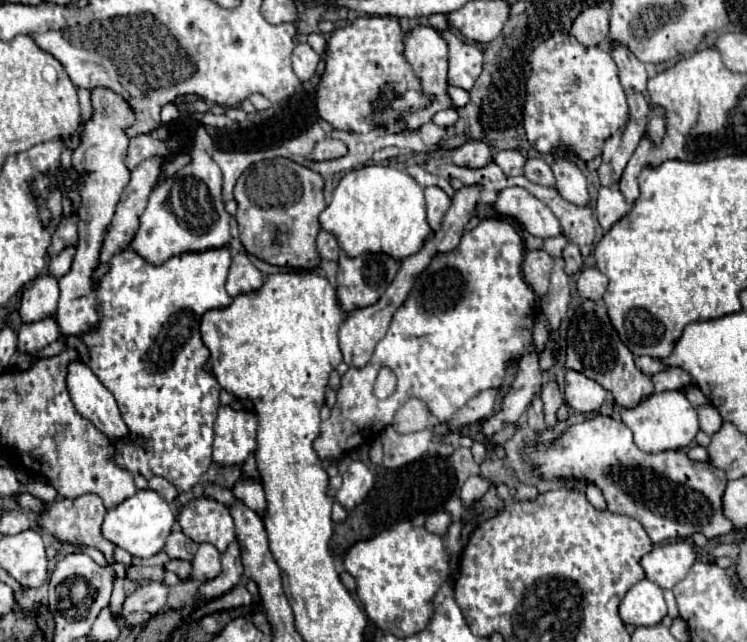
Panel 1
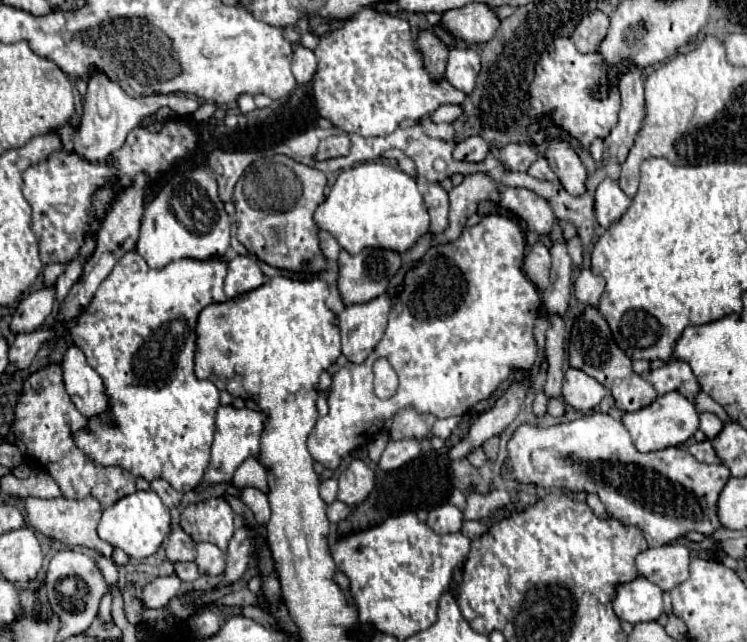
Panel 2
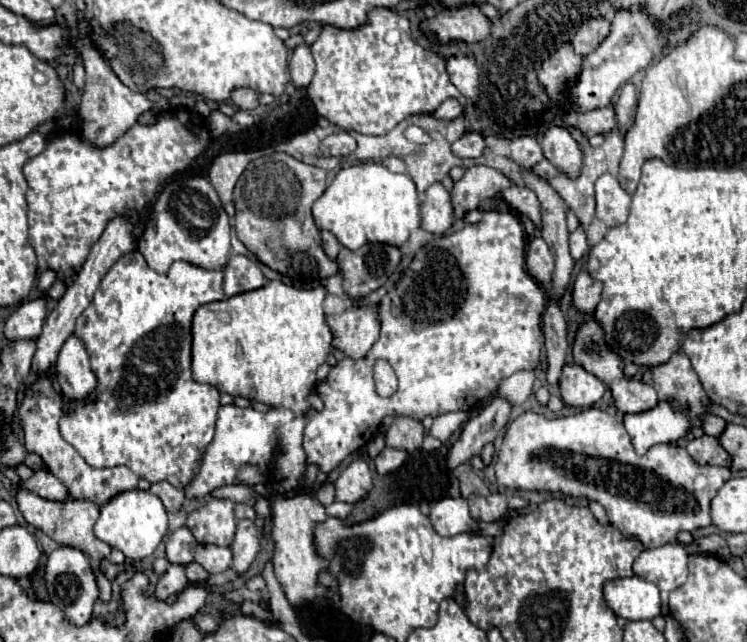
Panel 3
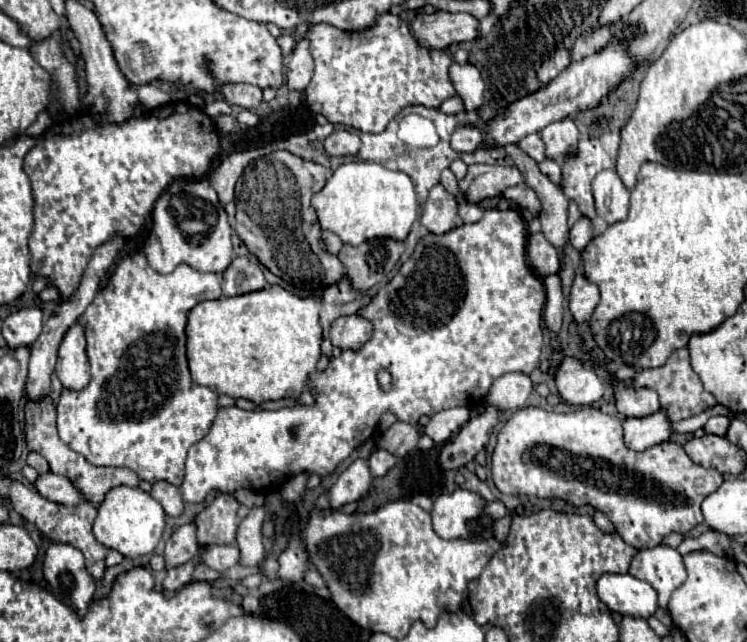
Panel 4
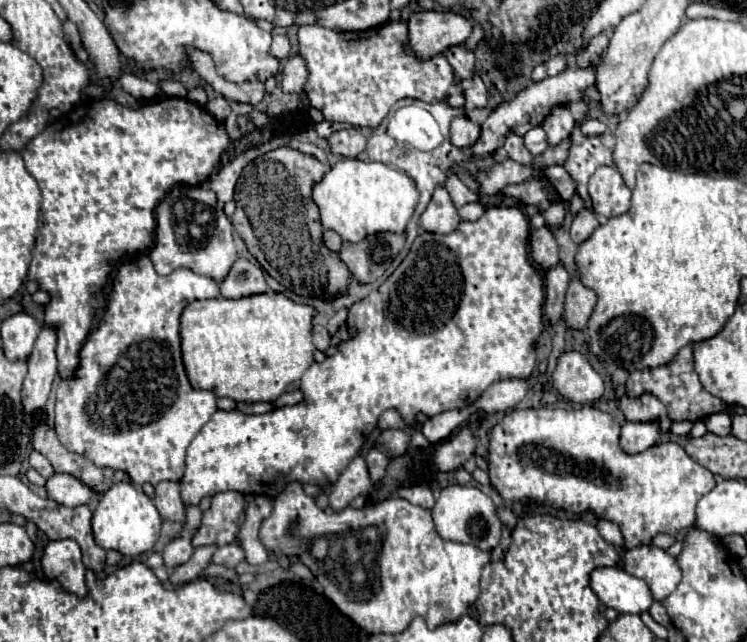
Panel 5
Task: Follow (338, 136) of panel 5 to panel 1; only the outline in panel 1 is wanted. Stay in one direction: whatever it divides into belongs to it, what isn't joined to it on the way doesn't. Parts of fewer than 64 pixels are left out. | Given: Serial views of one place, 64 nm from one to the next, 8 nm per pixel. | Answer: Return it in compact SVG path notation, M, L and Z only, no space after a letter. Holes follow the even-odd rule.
M326 138L322 142L318 142L314 146L314 150L310 152L308 160L332 160L332 158L340 158L344 156L348 150L346 150L346 144L340 142L340 140L334 140L334 138Z

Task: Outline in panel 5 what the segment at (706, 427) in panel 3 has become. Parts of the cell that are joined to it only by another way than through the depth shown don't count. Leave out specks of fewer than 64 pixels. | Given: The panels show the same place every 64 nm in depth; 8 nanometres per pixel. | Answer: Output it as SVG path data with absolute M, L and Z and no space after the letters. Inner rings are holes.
M718 412L718 414L710 414L706 420L704 420L708 432L716 434L716 436L728 436L730 434L730 416L724 414L724 412Z

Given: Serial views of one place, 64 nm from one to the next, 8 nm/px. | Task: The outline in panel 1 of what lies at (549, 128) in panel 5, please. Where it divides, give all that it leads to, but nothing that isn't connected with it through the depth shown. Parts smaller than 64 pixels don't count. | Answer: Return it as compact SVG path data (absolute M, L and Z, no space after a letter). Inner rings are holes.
M560 158L552 164L552 172L556 176L556 190L564 200L576 206L584 206L590 202L586 178L578 170L578 166L566 158Z

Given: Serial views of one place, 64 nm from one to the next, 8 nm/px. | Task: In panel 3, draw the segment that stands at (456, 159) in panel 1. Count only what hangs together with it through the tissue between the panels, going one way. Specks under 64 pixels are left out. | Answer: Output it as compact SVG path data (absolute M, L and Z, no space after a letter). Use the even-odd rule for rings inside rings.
M468 132L468 134L464 134L462 138L458 138L452 144L452 152L456 156L460 156L460 158L476 158L476 156L482 156L484 148L486 148L486 142L476 132Z

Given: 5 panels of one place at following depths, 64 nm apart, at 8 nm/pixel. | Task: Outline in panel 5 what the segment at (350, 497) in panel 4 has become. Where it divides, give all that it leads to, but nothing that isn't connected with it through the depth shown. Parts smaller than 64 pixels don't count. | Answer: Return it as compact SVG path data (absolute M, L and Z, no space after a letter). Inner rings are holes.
M356 456L346 470L338 476L338 480L332 484L328 500L332 510L344 510L354 498L368 494L372 486L366 462L362 456Z

